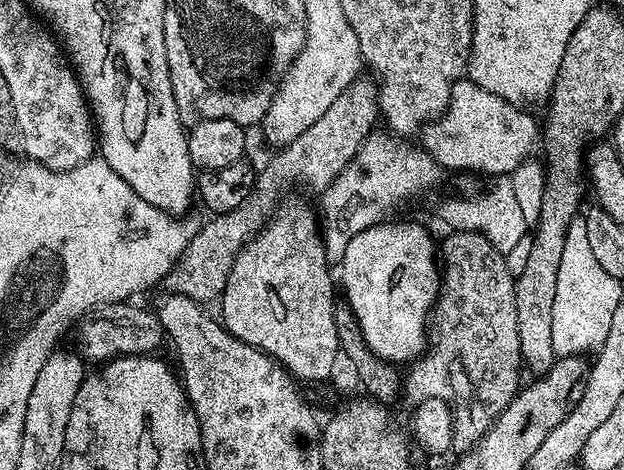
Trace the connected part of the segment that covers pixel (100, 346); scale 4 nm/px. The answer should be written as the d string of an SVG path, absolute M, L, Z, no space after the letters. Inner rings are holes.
M134 302L102 303L93 307L82 319L78 320L75 331L75 343L78 354L84 360L92 359L95 365L109 359L117 359L120 355L151 355L165 340L165 332L161 321L154 310L146 311L143 307L134 307Z

